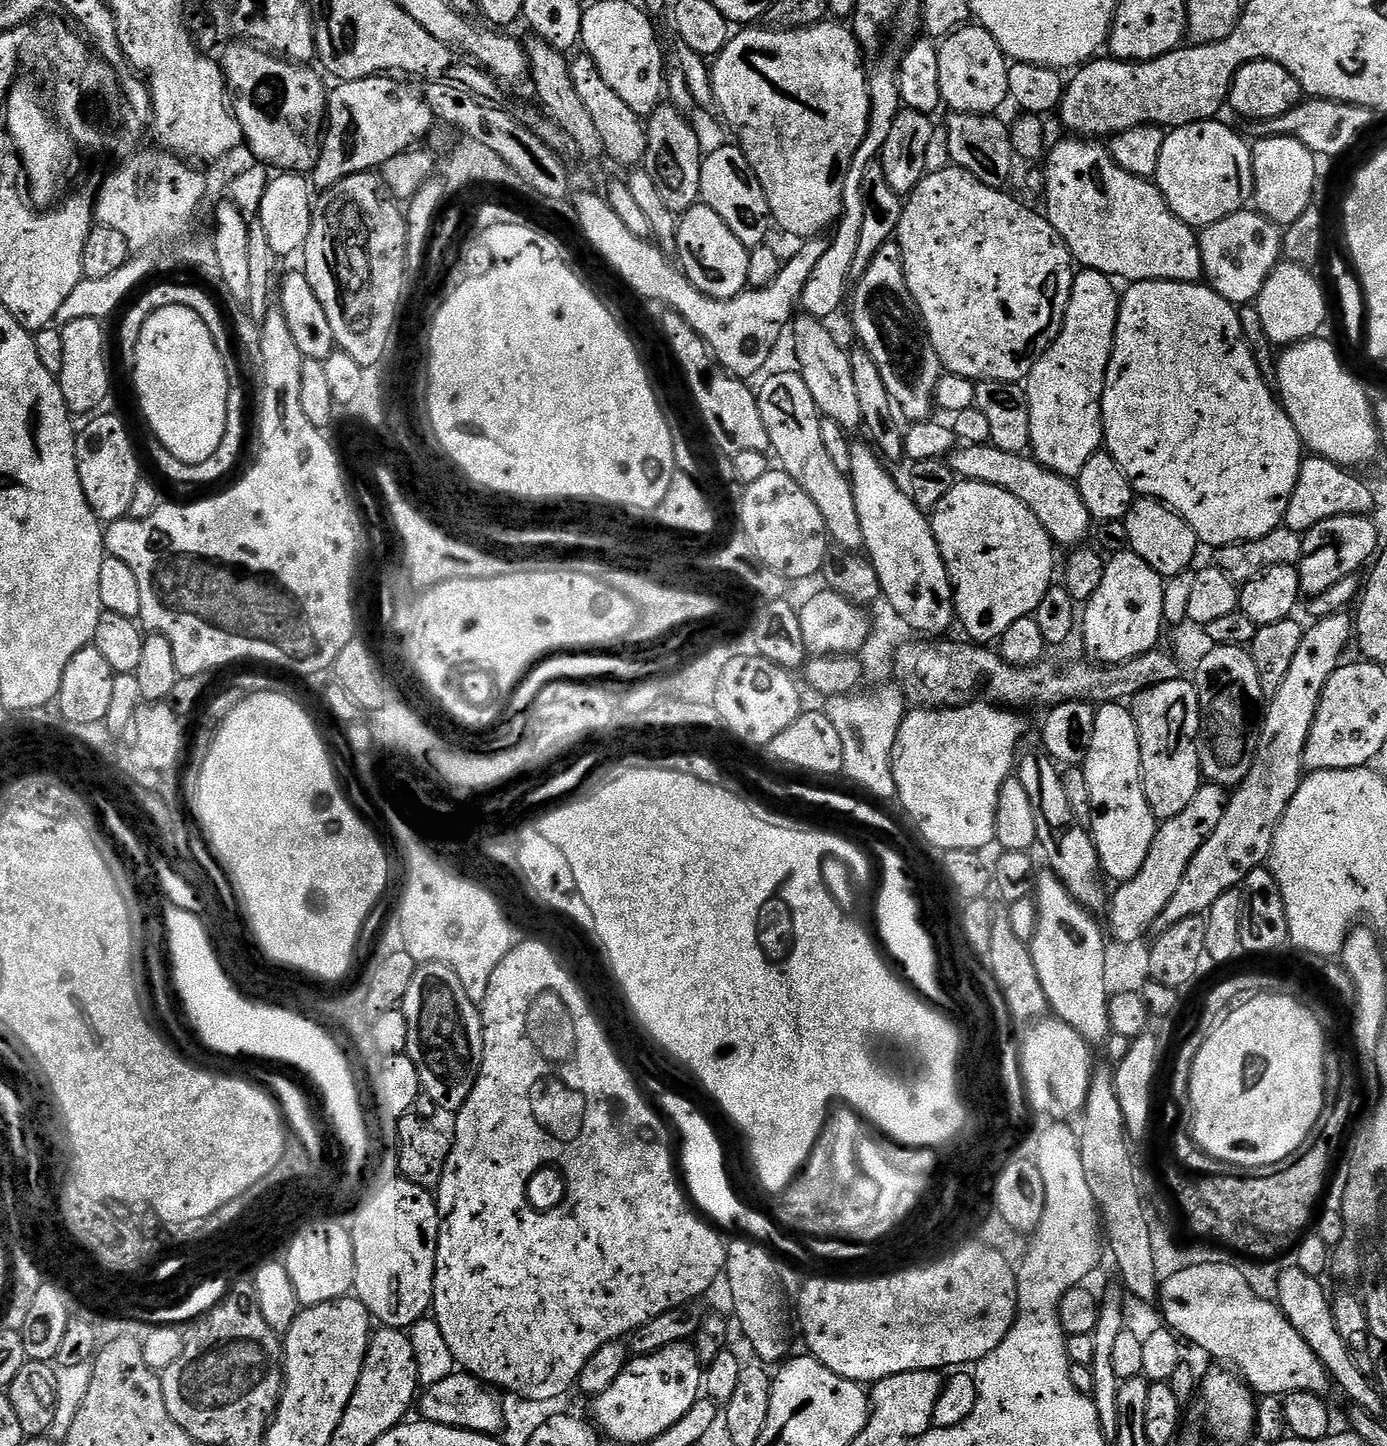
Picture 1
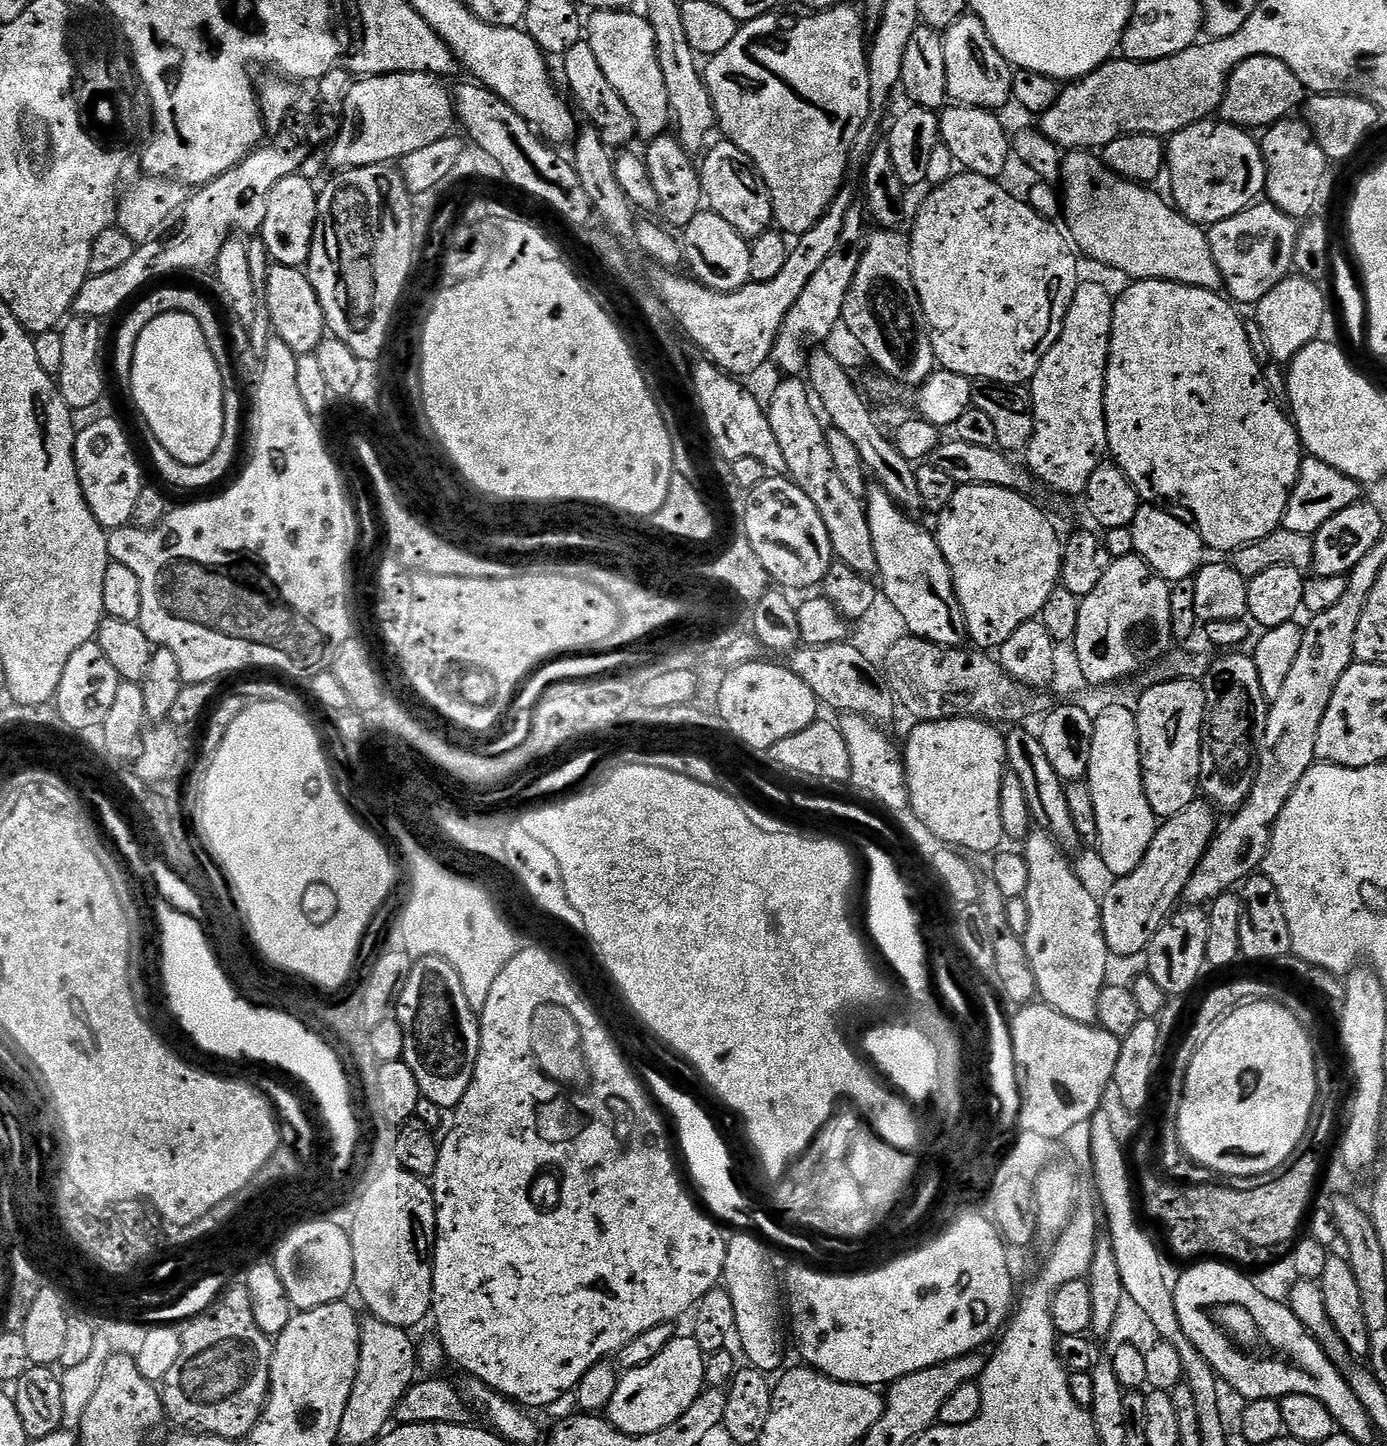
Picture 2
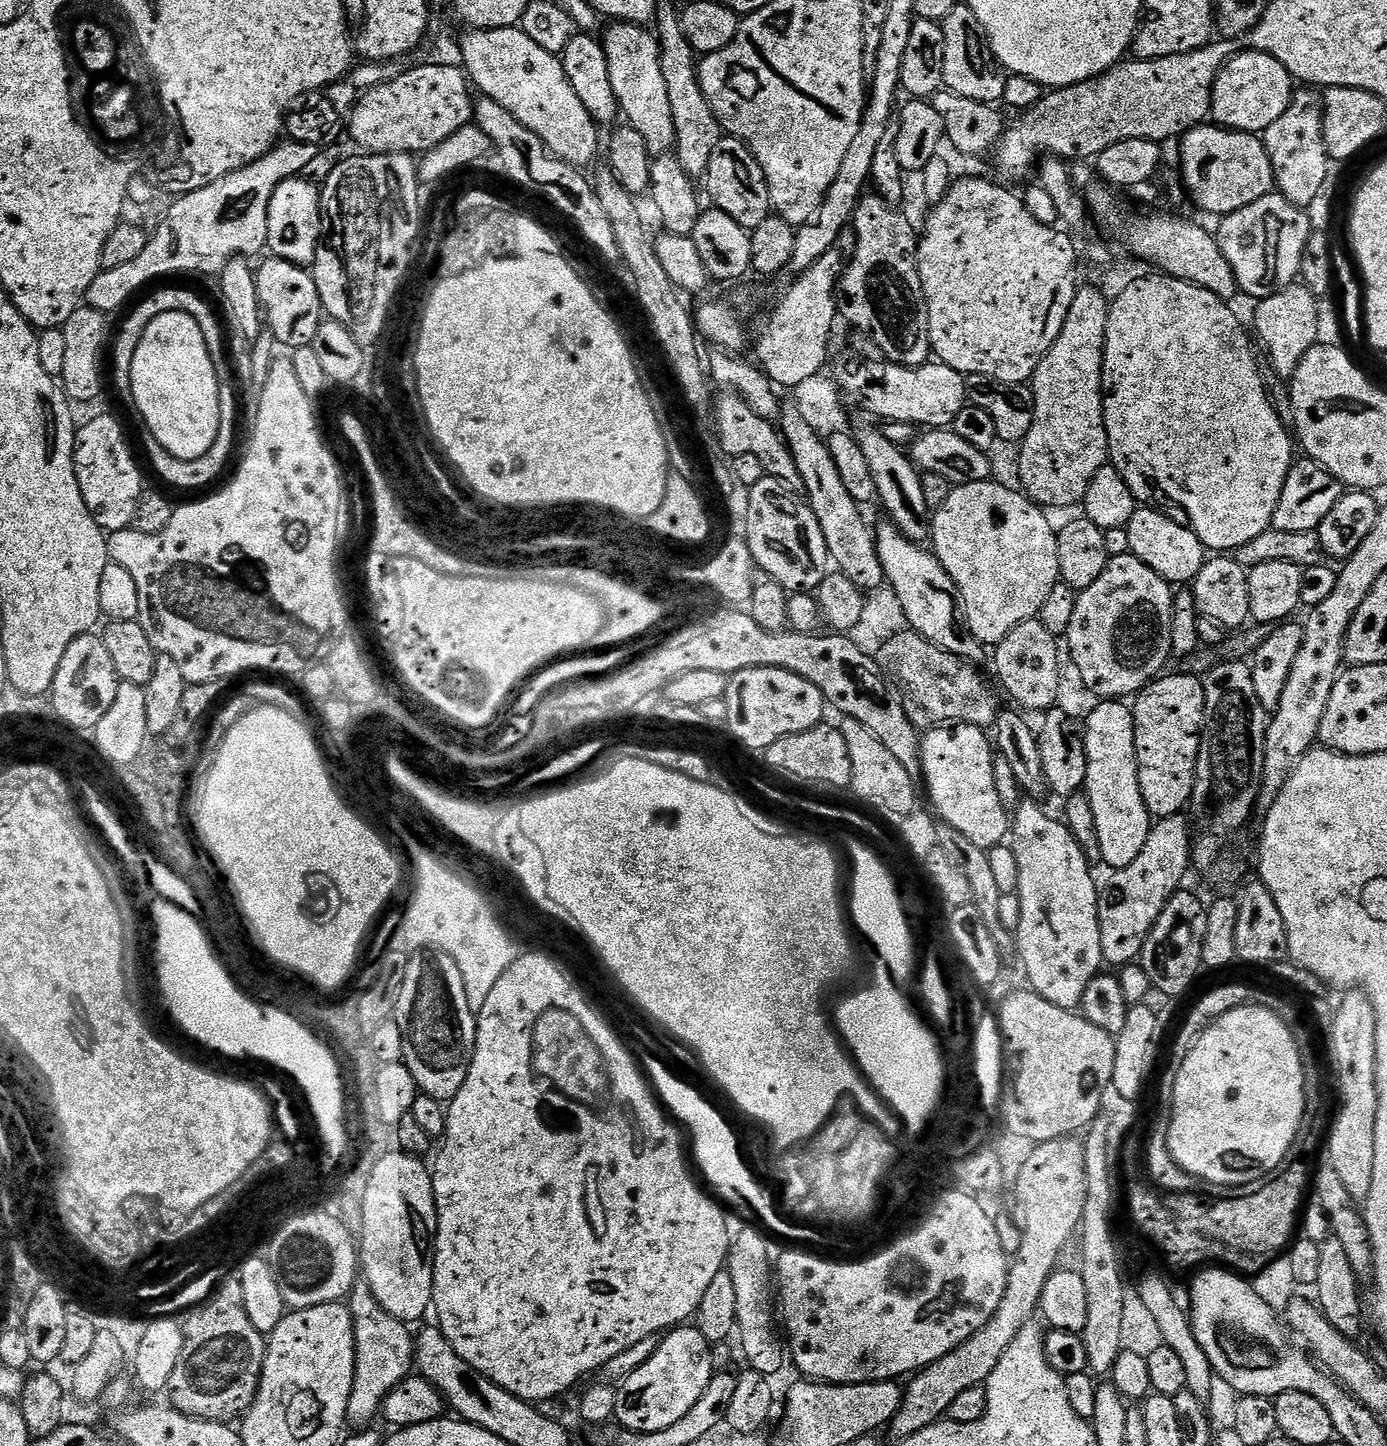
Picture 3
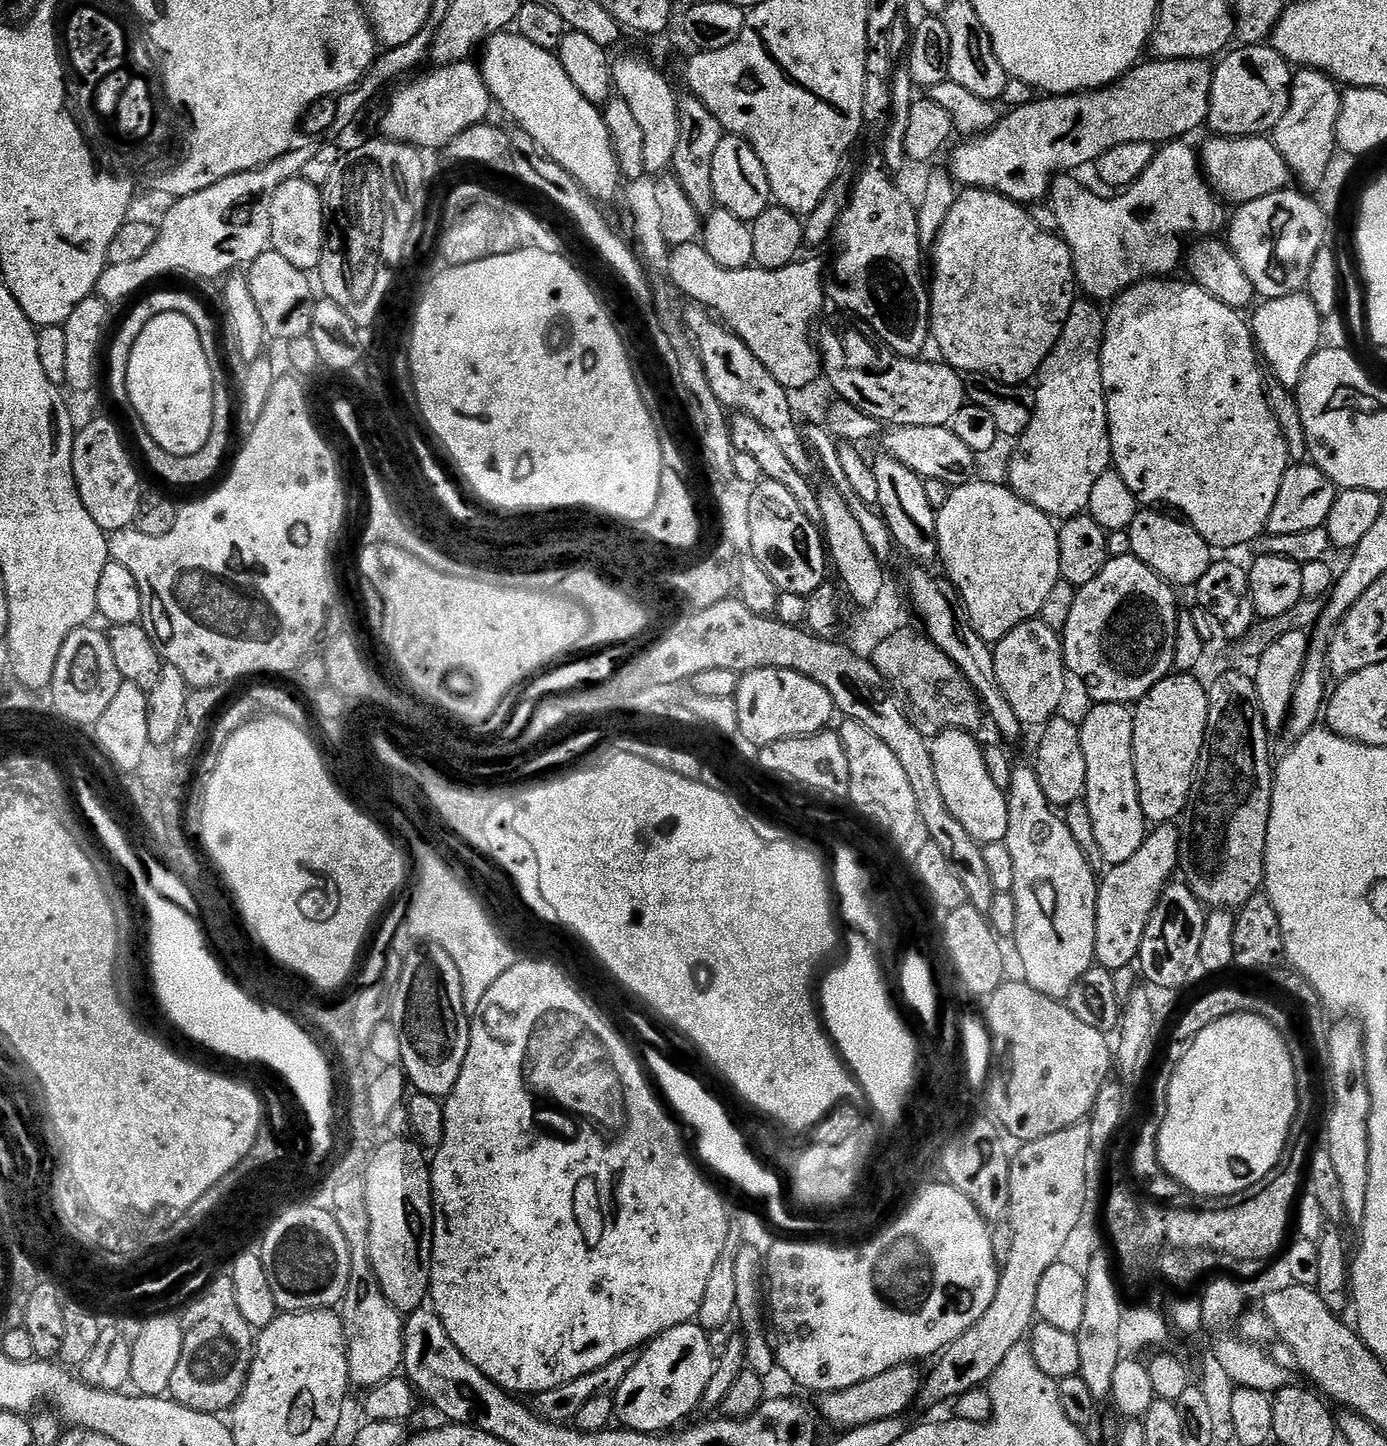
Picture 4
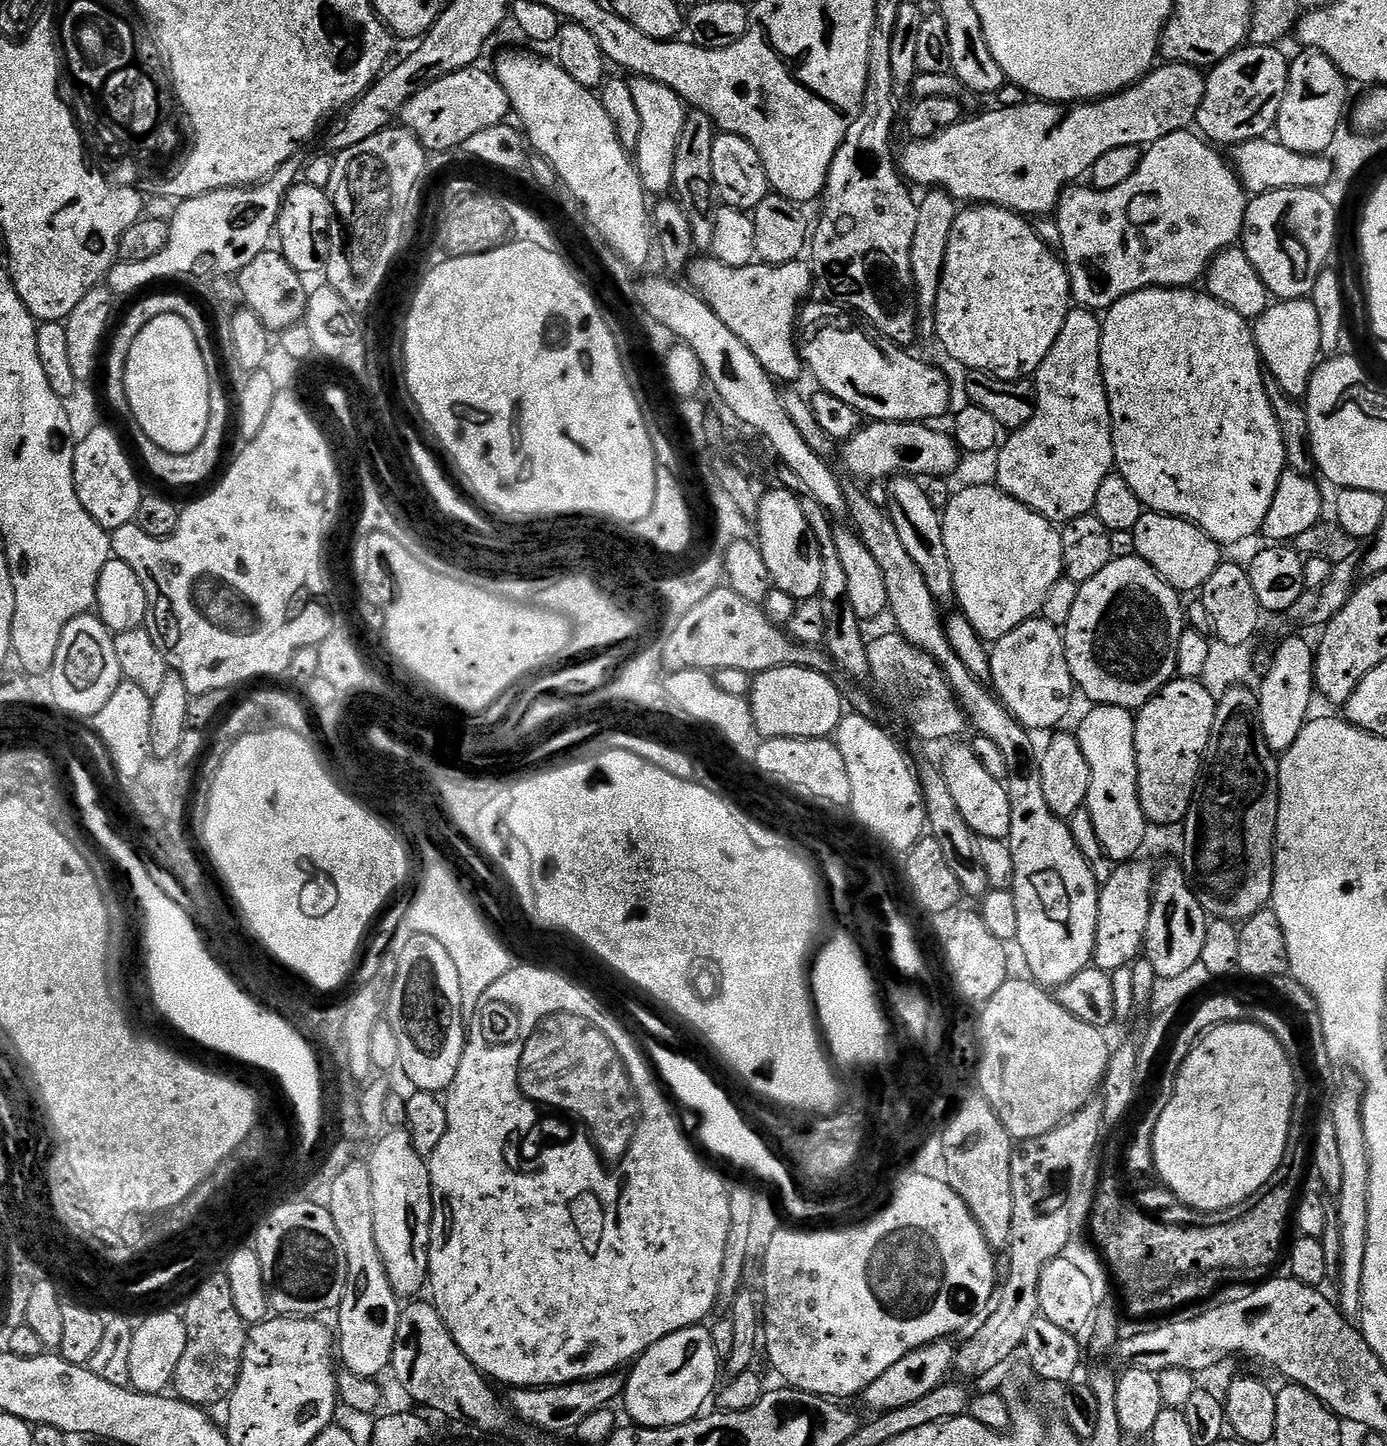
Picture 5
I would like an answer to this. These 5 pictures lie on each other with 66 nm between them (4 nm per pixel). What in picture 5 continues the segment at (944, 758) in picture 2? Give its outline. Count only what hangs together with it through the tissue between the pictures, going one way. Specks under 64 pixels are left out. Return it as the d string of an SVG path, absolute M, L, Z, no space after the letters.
M970 746L950 749L942 763L942 771L958 811L962 813L962 818L966 818L966 826L970 826L977 837L1007 840L1010 834L1010 798L1005 781L989 774Z

